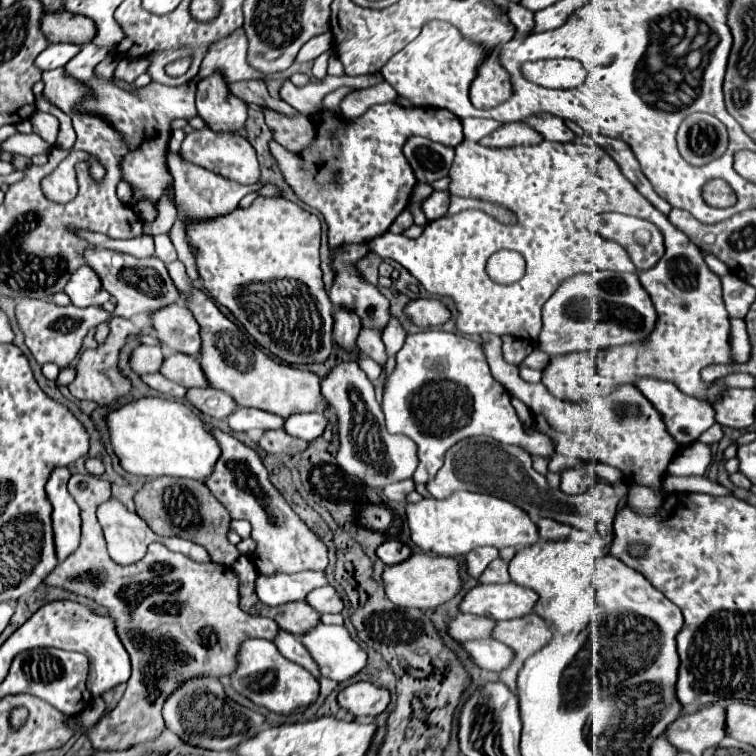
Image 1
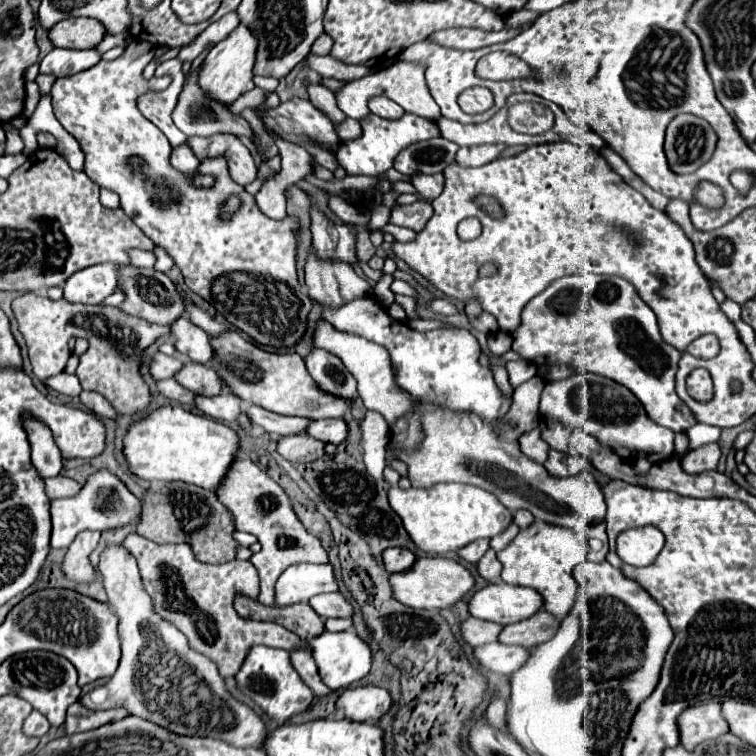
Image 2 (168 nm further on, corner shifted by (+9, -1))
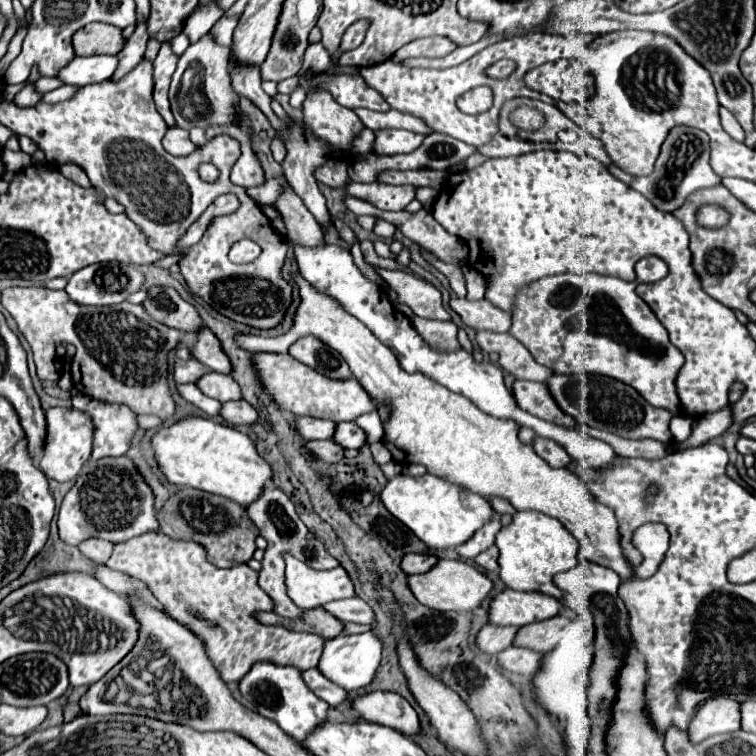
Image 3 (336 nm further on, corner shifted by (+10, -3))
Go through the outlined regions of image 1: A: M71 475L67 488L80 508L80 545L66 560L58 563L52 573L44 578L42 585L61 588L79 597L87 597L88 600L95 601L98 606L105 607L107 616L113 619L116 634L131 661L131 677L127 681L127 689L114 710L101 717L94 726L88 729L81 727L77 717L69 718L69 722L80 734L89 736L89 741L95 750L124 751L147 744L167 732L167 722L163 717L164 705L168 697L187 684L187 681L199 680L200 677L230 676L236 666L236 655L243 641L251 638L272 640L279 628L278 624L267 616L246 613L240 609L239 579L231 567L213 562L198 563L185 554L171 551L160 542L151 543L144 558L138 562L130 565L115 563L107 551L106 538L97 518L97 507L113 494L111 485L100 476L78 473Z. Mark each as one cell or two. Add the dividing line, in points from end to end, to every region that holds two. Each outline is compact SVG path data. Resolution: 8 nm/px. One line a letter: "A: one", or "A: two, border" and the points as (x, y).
A: one

